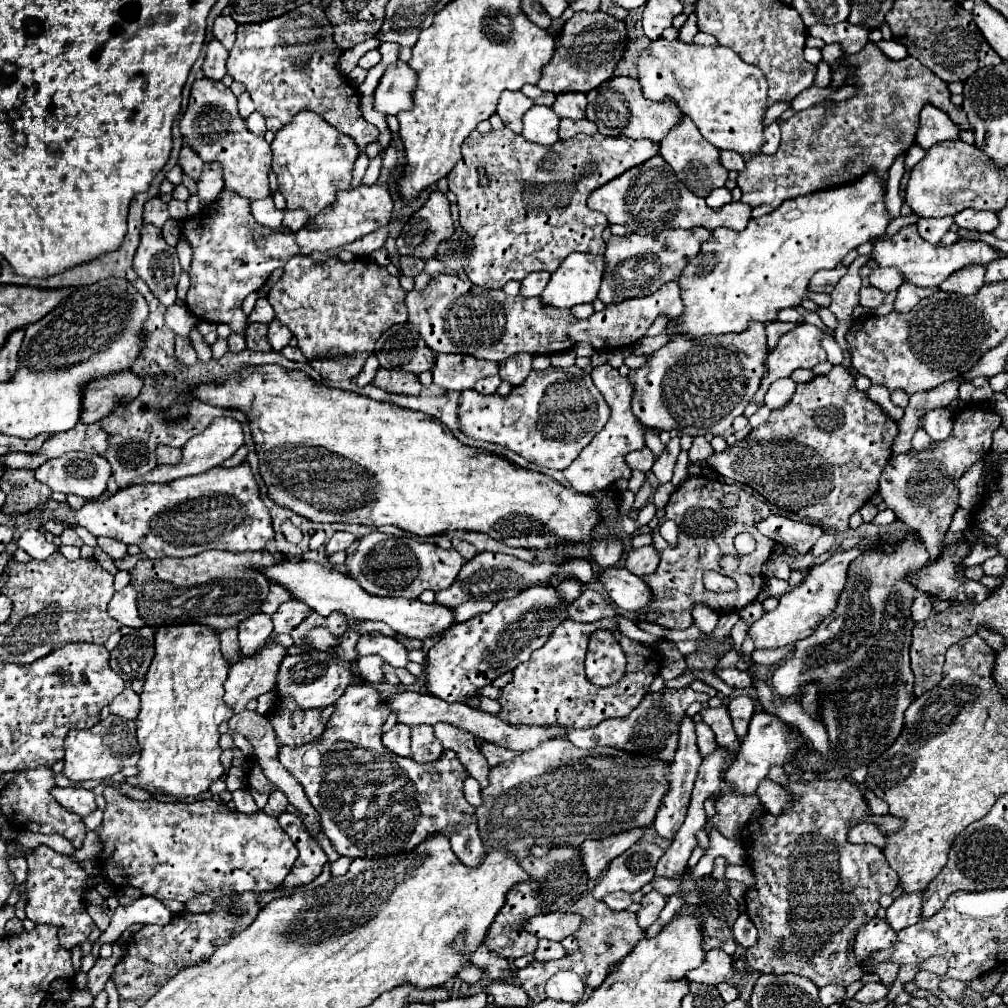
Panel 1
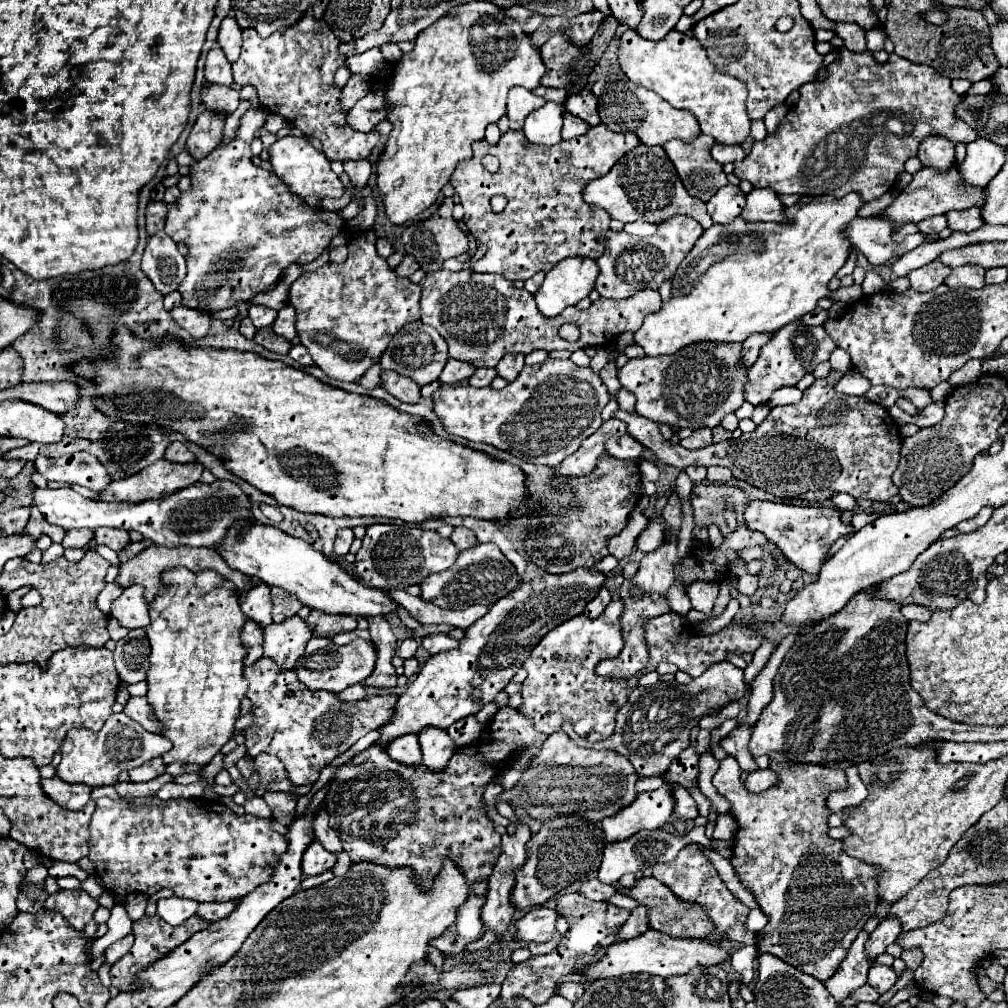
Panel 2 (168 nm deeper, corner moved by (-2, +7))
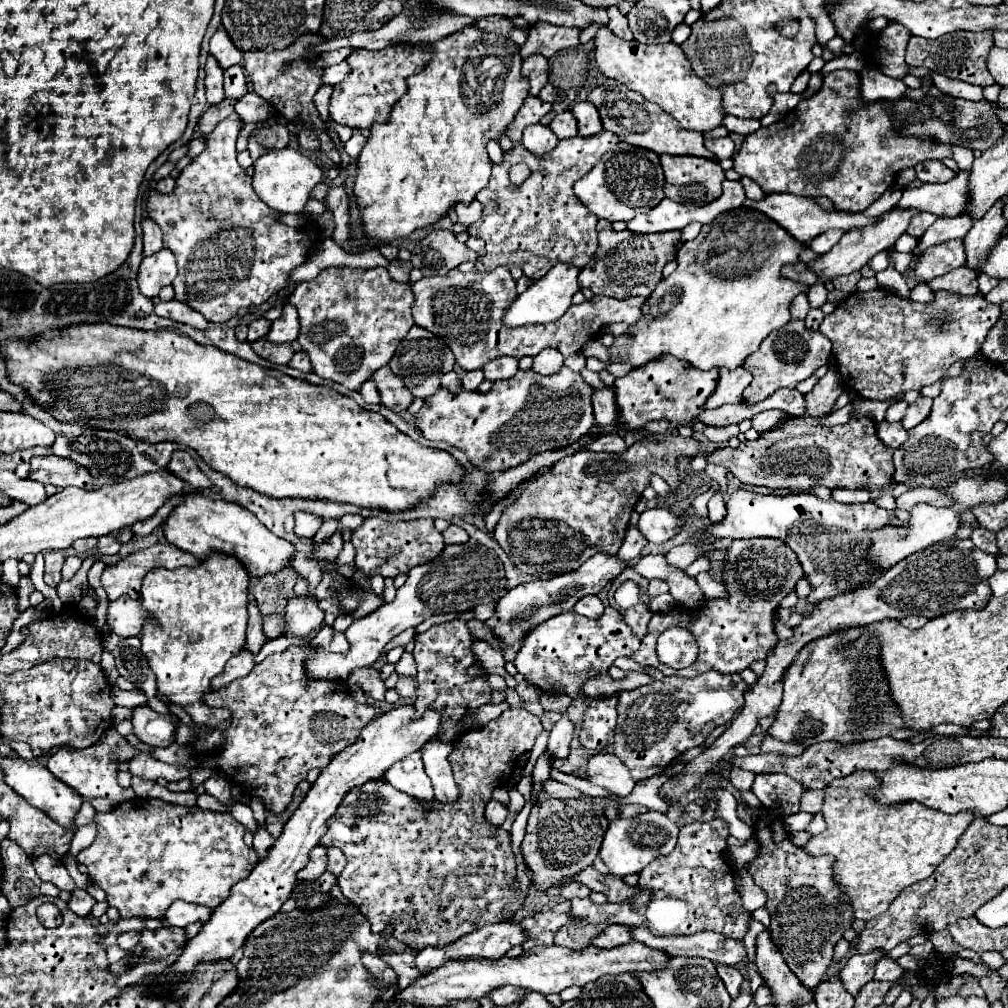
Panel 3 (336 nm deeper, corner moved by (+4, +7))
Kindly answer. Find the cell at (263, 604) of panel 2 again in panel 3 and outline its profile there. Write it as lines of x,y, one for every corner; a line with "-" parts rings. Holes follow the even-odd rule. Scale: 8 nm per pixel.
254,599
248,603
248,615
250,617
248,617
248,627
246,627
244,649
248,649
252,655
258,655
260,647
266,643
266,637
262,633
262,617

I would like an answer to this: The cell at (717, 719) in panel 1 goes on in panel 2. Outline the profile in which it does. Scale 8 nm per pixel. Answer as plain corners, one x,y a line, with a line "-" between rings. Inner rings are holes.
726,755
726,759
720,761
720,767
712,777
714,787
730,803
732,815
738,823
730,863
734,865
742,885
754,893
760,909
768,917
766,927
756,933
758,955
770,953
824,983
838,971
848,953
848,947
864,929
864,923
874,915
880,901
878,877
882,875
882,869
878,865
852,859
844,853
842,841
828,835
830,809
826,799
830,793
844,791
848,787
844,771
832,771
810,763
784,765
776,761
770,761
770,769
778,775
778,781
760,795
744,789
744,783
740,781
740,767
732,755

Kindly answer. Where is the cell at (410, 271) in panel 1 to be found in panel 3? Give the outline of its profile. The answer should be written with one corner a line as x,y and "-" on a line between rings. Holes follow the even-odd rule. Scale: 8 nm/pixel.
392,261
390,265
388,265
388,273
390,273
390,277
394,279
394,281
398,281
398,283
408,283
410,279
410,271
412,271
412,263
410,261

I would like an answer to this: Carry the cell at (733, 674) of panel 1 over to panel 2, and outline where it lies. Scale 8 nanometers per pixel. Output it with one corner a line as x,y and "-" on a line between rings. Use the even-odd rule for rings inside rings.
720,661
708,667
704,675
692,679
690,685
680,685
676,681
666,683
658,681
652,687
638,685
628,703
618,711
616,729
610,737
590,745
586,739
572,731
572,723
564,723
564,731
580,745
580,747
594,747
594,749
612,749
620,755
626,755
632,765
636,767
638,775
652,777
664,775
670,763
690,745
690,729
700,721
702,715
710,713
712,709
720,709
730,701
736,701
744,695
744,671
734,667
728,661

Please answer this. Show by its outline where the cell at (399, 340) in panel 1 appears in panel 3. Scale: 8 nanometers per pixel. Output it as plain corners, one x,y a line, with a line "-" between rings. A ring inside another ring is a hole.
414,325
410,329
410,333
406,335
406,339
398,345
394,359
390,361
390,369
394,371
394,375
398,375
406,383
406,387
410,389
410,393
414,397
426,399
440,389
442,375
450,373
454,369
454,355
452,355
450,347
446,345
444,339
438,339
430,331

